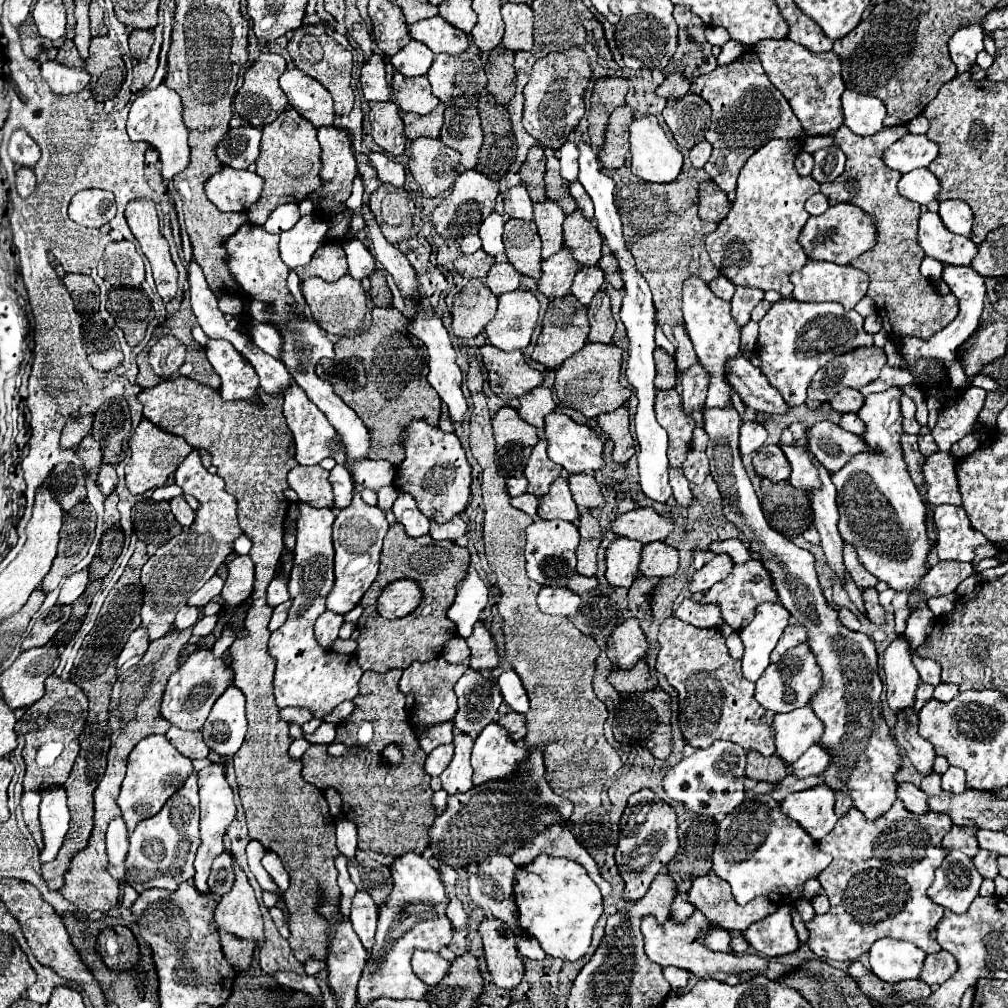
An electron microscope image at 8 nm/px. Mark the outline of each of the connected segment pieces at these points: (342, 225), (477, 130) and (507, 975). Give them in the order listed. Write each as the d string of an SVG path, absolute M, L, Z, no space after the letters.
M319 129L317 139L321 143L321 181L323 185L319 189L315 189L313 193L307 195L307 199L311 199L313 203L313 217L329 223L327 229L327 237L333 241L341 241L345 239L349 225L351 225L351 217L353 211L345 205L345 201L351 195L351 181L357 175L357 165L355 165L355 157L351 151L351 137L343 131L343 129Z
M447 107L441 141L461 153L461 165L473 169L483 143L479 113L475 107Z
M485 917L479 923L479 935L483 939L485 961L493 983L503 989L517 987L525 973L523 961L517 955L517 937L495 917Z

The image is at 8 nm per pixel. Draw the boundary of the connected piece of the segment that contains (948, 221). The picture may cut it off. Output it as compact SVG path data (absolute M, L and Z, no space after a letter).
M955 199L955 201L941 201L941 205L939 205L939 217L941 217L943 225L951 233L969 237L971 223L973 223L973 213L971 213L969 205L965 205L959 199Z

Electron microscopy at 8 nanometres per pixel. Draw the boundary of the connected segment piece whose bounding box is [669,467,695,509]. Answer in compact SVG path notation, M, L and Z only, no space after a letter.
M681 467L679 469L669 469L669 481L671 481L671 487L673 487L675 503L683 509L691 507L691 503L695 501L695 495L691 493L689 483L685 481L685 477L681 477Z

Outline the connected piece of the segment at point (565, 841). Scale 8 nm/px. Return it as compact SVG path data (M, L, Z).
M555 825L555 827L547 827L545 831L533 835L529 841L525 841L525 845L521 845L519 849L513 851L511 859L515 865L527 865L529 861L533 861L533 857L537 857L537 853L549 853L553 857L567 857L573 859L577 863L581 863L589 877L599 885L601 893L611 893L611 885L601 877L595 861L589 857L589 853L575 841L573 833L563 825Z

